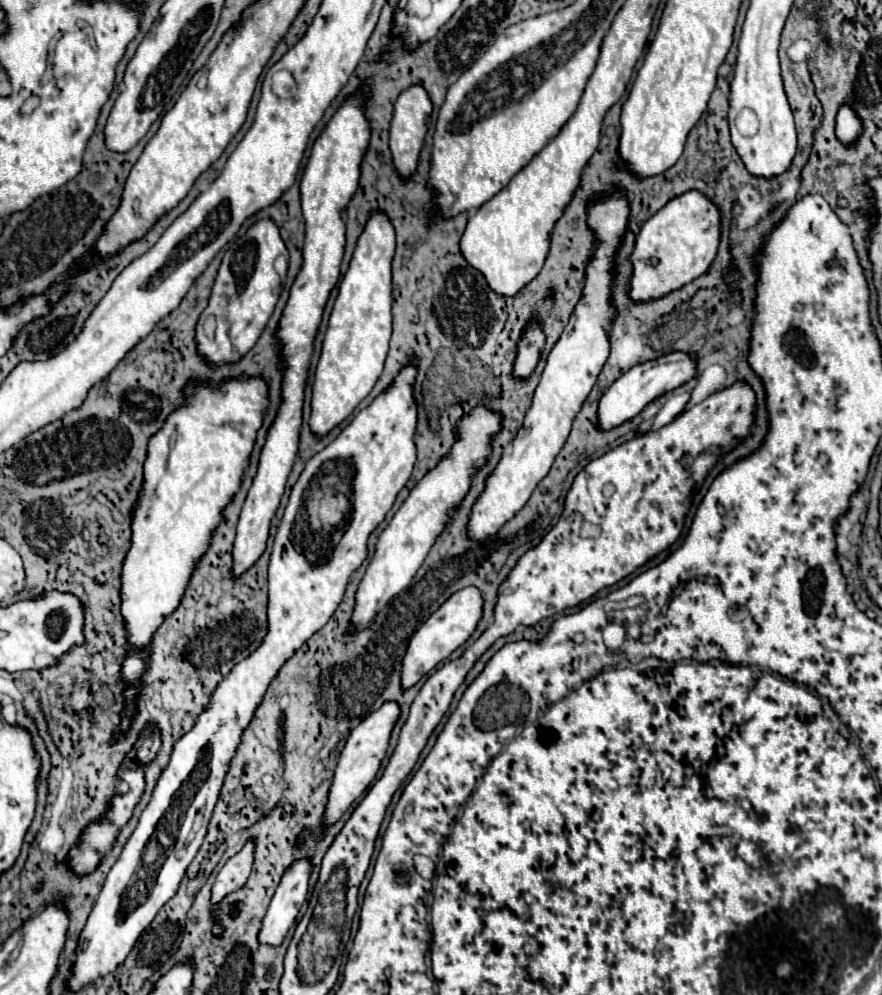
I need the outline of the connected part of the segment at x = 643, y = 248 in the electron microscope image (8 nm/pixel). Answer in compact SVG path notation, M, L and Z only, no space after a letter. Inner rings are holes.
M691 190L667 202L667 206L651 216L637 234L635 248L629 256L633 266L629 298L637 304L659 300L701 276L713 262L719 246L719 220L721 214L701 192ZM651 260L657 262L653 264Z

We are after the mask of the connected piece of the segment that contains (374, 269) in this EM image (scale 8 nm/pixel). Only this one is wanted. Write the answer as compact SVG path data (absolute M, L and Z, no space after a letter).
M373 210L353 252L349 270L339 284L339 296L329 316L321 358L315 370L309 428L315 438L327 436L373 390L391 338L391 260L395 228L383 210Z

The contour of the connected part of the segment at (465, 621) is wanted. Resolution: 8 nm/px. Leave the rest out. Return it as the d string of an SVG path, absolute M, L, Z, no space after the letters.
M473 586L455 592L439 610L435 610L435 614L431 614L431 618L409 640L405 658L401 662L401 688L409 690L411 686L415 686L423 678L423 674L435 668L453 650L457 650L473 634L481 618L481 610L483 610L483 598L481 592Z

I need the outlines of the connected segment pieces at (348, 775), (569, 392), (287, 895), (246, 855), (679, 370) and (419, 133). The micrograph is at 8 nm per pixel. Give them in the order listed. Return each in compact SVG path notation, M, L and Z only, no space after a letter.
M385 702L379 710L371 712L355 730L351 730L351 736L347 738L347 744L341 750L341 756L339 756L339 762L335 768L335 776L333 776L333 784L327 794L327 804L325 804L325 812L323 812L325 828L333 826L373 782L375 774L379 772L381 760L385 758L389 736L391 736L397 716L399 716L399 706L395 706L395 702Z
M613 194L603 202L591 202L591 230L599 234L603 242L603 250L595 254L595 262L591 262L591 270L587 270L587 286L583 288L583 298L571 320L547 356L547 364L543 368L541 380L535 388L535 396L531 402L529 412L525 414L523 426L519 428L517 436L513 438L513 450L503 454L493 468L493 472L485 480L485 488L475 500L471 508L471 516L467 522L467 536L477 542L485 542L495 536L505 522L509 522L531 498L537 482L541 482L555 456L563 448L571 422L575 414L581 410L583 400L591 392L599 370L609 354L609 338L605 338L605 324L613 318L613 308L607 304L609 284L611 284L611 250L615 250L615 242L619 242L619 234L627 230L627 200L623 194Z
M299 858L291 862L289 868L283 872L275 896L269 904L269 910L263 918L263 930L259 932L261 942L273 946L281 944L291 924L295 922L303 902L307 900L311 870L313 870L311 858Z
M245 844L241 852L237 852L217 874L217 880L211 888L211 904L217 906L225 896L237 892L245 886L253 864L253 846Z
M679 352L667 354L663 358L655 358L651 362L645 362L645 364L639 364L639 366L631 368L621 378L617 378L611 384L611 388L601 396L595 426L605 432L605 430L613 430L613 428L625 424L629 418L635 418L649 402L653 402L661 394L685 384L693 376L695 376L695 362L691 360L691 356L679 354Z
M417 84L403 90L393 104L393 120L391 120L391 128L389 128L389 146L391 146L395 168L405 178L417 166L419 152L421 152L421 146L423 146L423 138L427 134L427 126L429 126L432 111L433 106L431 100L429 100L429 94L425 92L423 86L417 86Z

